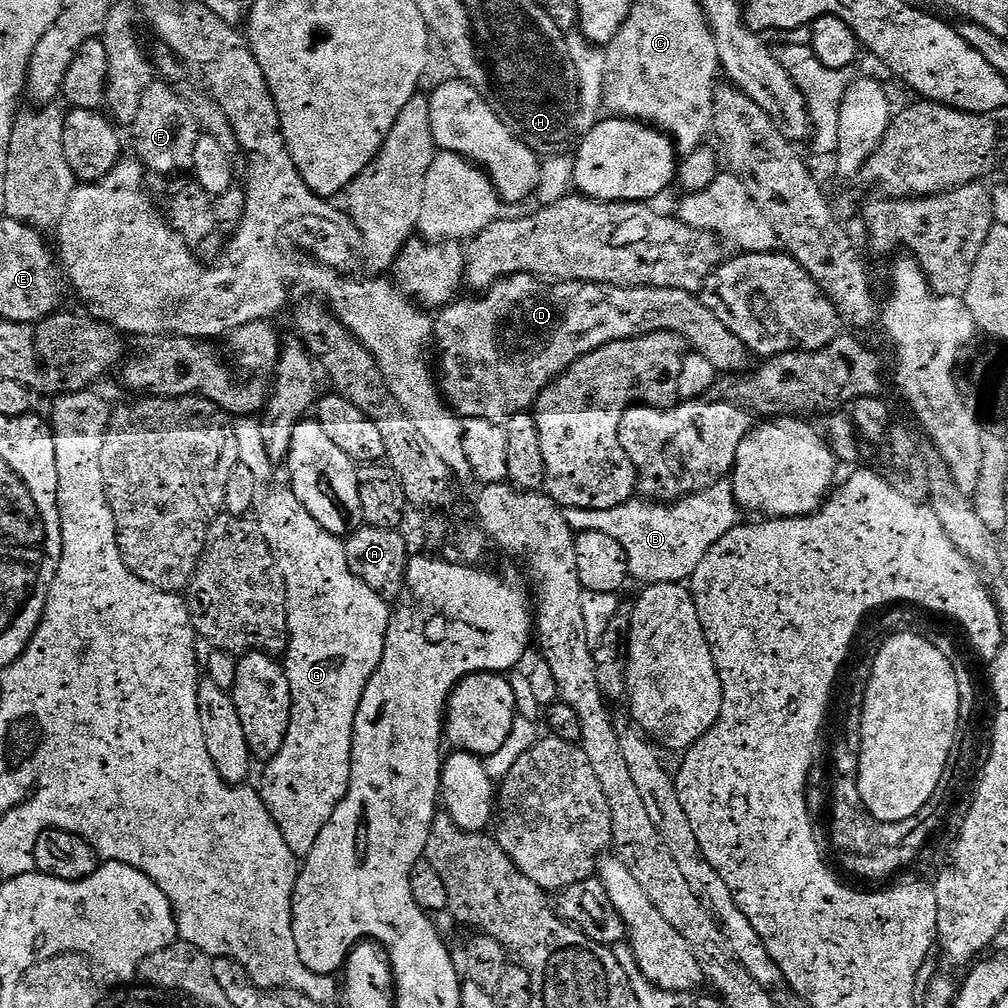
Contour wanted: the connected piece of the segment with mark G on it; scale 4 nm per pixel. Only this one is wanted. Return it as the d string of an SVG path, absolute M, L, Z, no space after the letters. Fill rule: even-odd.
M241 419L235 425L240 463L256 479L254 520L272 552L274 567L282 581L288 600L288 650L282 660L284 673L290 682L292 713L286 730L286 742L274 759L263 765L264 777L258 783L261 800L286 840L286 846L297 858L307 858L322 834L322 826L330 822L334 810L346 798L352 773L352 735L358 706L370 678L378 670L388 633L389 601L382 599L350 570L346 562L344 540L322 530L298 498L287 487L271 488L264 484L272 476L274 463L269 460L259 423Z

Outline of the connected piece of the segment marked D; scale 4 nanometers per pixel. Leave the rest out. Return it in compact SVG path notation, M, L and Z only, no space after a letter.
M518 274L517 276L505 276L503 280L499 280L493 286L483 293L476 300L457 299L455 302L448 304L447 307L439 309L438 315L434 320L434 348L440 351L440 374L438 370L438 388L442 393L443 399L446 401L449 409L457 417L463 418L480 418L482 420L495 420L497 422L505 422L512 415L518 415L525 410L531 409L535 405L536 399L539 398L541 392L556 379L557 376L563 374L568 367L574 362L578 362L578 358L582 358L586 354L590 354L594 350L598 350L602 346L606 346L615 340L629 340L635 336L645 336L651 332L673 332L675 336L679 336L685 341L687 347L691 349L695 355L700 356L706 362L710 362L720 374L744 374L749 371L750 353L746 345L725 326L719 318L711 310L704 305L703 299L699 295L691 292L683 292L682 290L674 290L673 288L619 288L613 284L595 284L594 282L582 282L581 280L566 280L563 282L549 282L539 276L527 276L526 274Z

